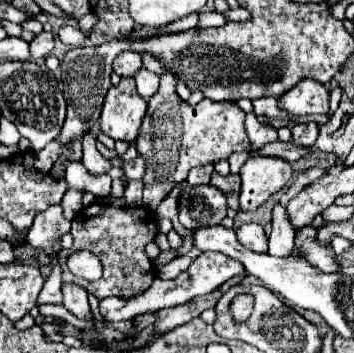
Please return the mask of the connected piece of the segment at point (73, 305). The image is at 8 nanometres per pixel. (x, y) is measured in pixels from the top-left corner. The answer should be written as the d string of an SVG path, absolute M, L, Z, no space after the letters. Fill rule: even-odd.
M63 284L63 306L77 318L91 320L91 310L87 302L87 290L77 284Z

